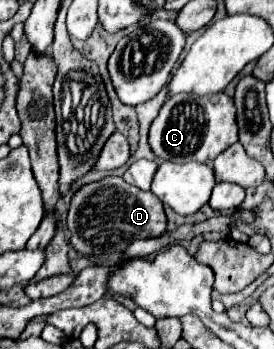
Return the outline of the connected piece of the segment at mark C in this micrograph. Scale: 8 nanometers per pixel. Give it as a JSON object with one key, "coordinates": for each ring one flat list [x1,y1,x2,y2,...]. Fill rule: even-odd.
{"coordinates":[[225,92,211,96,169,96,161,106,159,116,153,120,149,130,149,146,157,158,169,162,213,162,219,152,237,142,237,120,235,120,235,104]]}

